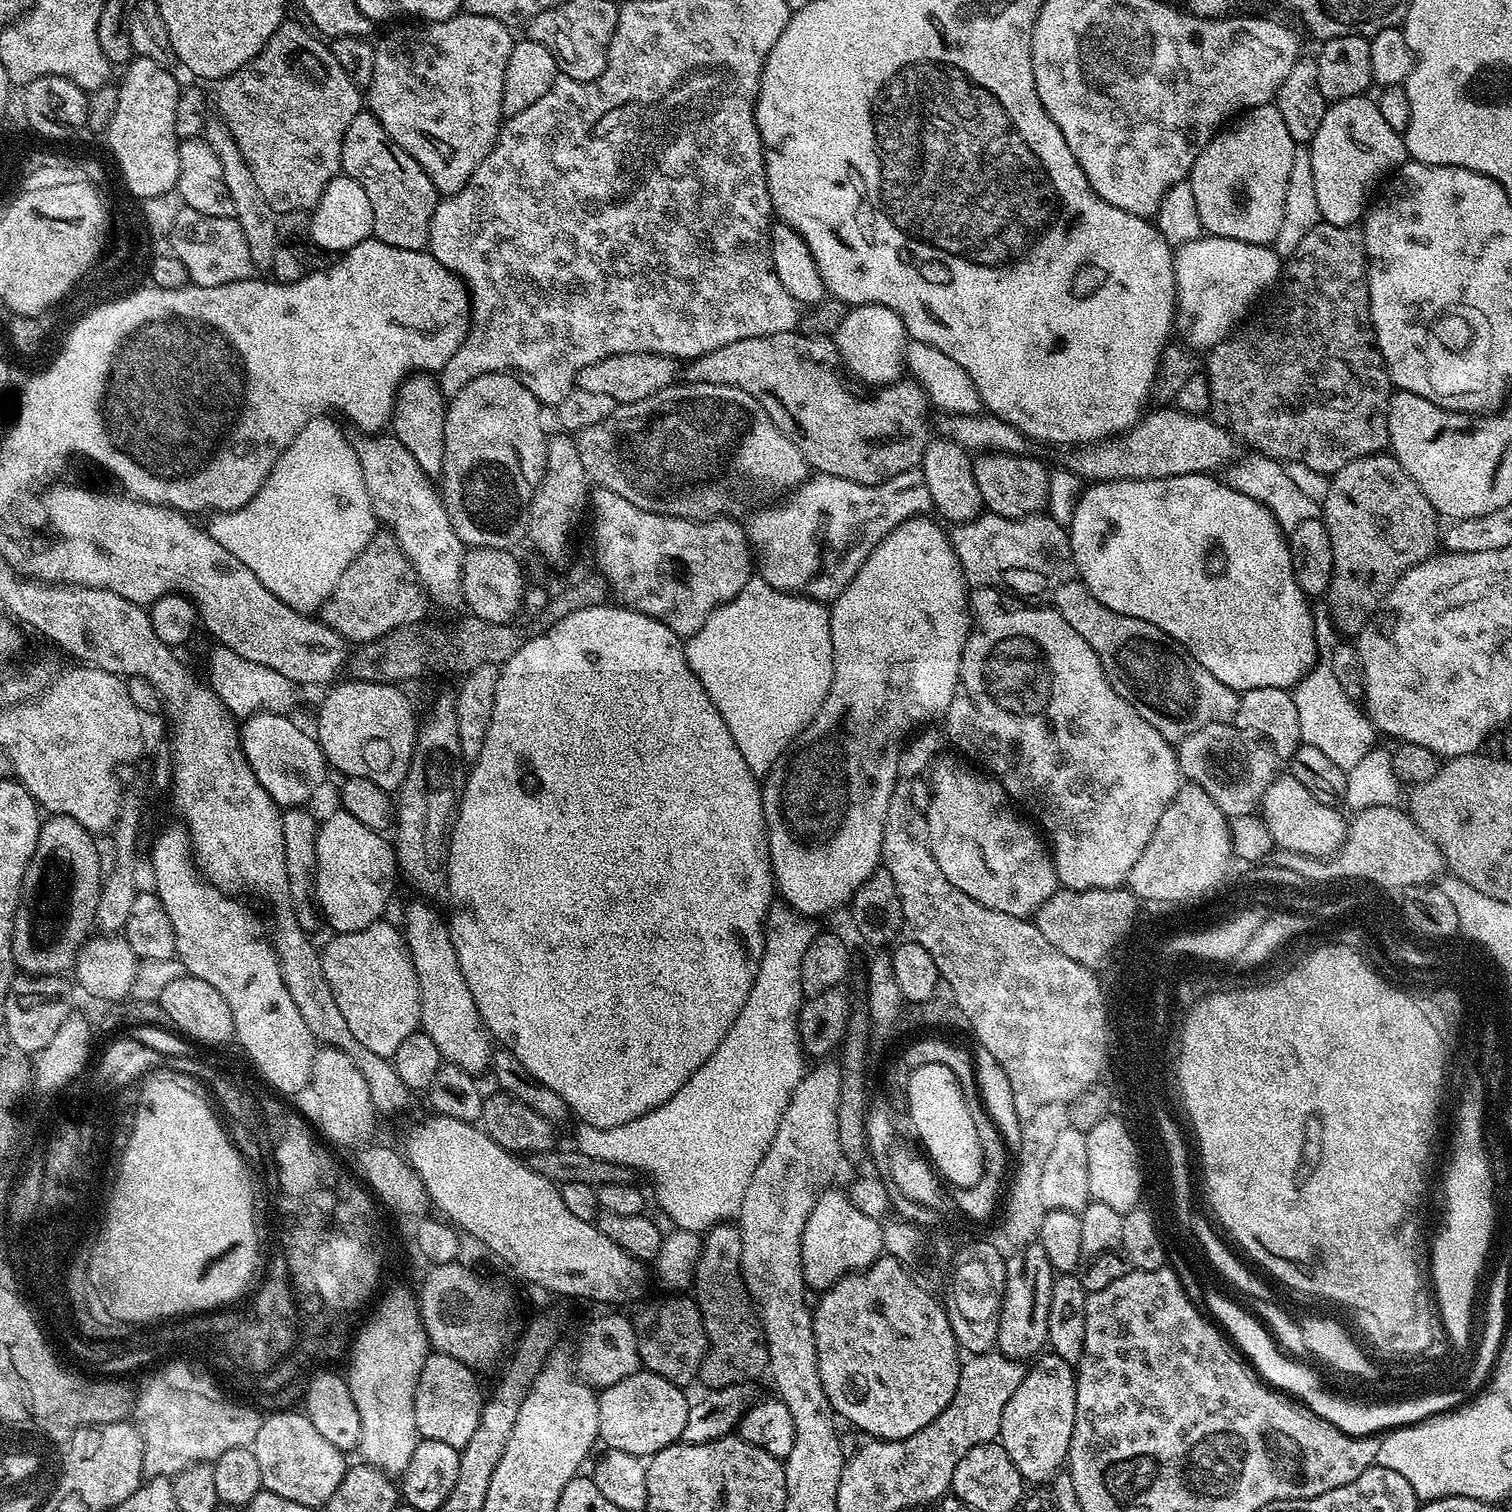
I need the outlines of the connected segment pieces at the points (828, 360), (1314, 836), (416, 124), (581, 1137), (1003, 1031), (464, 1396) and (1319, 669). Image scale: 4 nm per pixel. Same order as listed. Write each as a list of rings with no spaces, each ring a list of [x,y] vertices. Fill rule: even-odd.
[[[799,330],[742,338],[687,361],[685,368],[688,369],[685,372],[683,369],[682,376],[687,383],[734,386],[750,394],[770,414],[772,424],[798,446],[817,473],[859,484],[881,484],[906,470],[921,467],[930,439],[927,392],[912,378],[901,378],[883,386],[869,386],[853,378],[840,359],[835,339],[806,336]],[[900,400],[912,400],[912,420],[906,409],[899,408]]]
[[[1291,774],[1277,775],[1270,782],[1259,807],[1264,825],[1270,830],[1273,845],[1277,849],[1325,858],[1337,852],[1344,843],[1346,820],[1340,817],[1339,810],[1339,807],[1319,801]]]
[[[457,14],[448,20],[420,22],[417,25],[417,28],[396,28],[393,32],[386,33],[380,41],[378,39],[375,41],[374,78],[370,78],[366,89],[366,108],[384,127],[386,134],[390,134],[392,141],[402,146],[402,150],[406,150],[406,154],[410,154],[410,158],[414,158],[414,162],[418,162],[418,166],[426,170],[437,193],[453,196],[466,186],[466,182],[470,182],[474,170],[482,162],[482,158],[490,154],[490,150],[496,144],[497,136],[500,135],[502,121],[505,119],[502,110],[502,78],[506,78],[506,62],[510,62],[514,36],[502,22],[494,22],[494,18],[482,18],[481,16]]]
[[[783,902],[773,903],[768,910],[762,962],[758,966],[754,986],[750,990],[738,1018],[734,1018],[732,1028],[726,1034],[726,1038],[722,1038],[722,1042],[718,1042],[718,1050],[714,1050],[714,1054],[710,1054],[710,1058],[706,1058],[706,1062],[702,1062],[702,1066],[698,1066],[698,1070],[694,1070],[694,1074],[690,1074],[688,1081],[670,1099],[662,1102],[662,1106],[642,1114],[642,1118],[634,1118],[634,1122],[626,1122],[622,1126],[614,1126],[613,1128],[599,1128],[598,1126],[581,1123],[575,1125],[576,1140],[574,1140],[574,1147],[582,1150],[582,1154],[590,1154],[590,1158],[602,1158],[602,1162],[614,1162],[627,1168],[634,1168],[640,1172],[644,1170],[654,1176],[657,1184],[656,1200],[660,1203],[661,1210],[673,1220],[673,1225],[677,1229],[704,1234],[715,1224],[732,1222],[739,1217],[740,1207],[746,1194],[746,1186],[750,1186],[750,1178],[754,1178],[754,1170],[758,1166],[758,1162],[762,1162],[770,1142],[774,1142],[778,1122],[782,1122],[782,1114],[792,1100],[792,1092],[804,1077],[806,1071],[804,1060],[806,1061],[806,1056],[800,1046],[800,1036],[796,1032],[796,1023],[800,1017],[800,1006],[806,1000],[802,990],[802,958],[806,958],[806,950],[810,950],[810,942],[818,935],[818,928],[815,928],[812,924],[815,923],[811,919],[801,916],[799,912],[789,908],[787,904]]]
[[[931,728],[917,731],[906,746],[901,747],[898,758],[900,774],[890,794],[880,859],[890,878],[894,878],[894,886],[898,886],[904,923],[911,939],[930,950],[930,958],[934,958],[934,966],[938,966],[941,981],[948,984],[957,1006],[969,1018],[971,1034],[980,1039],[979,1047],[988,1050],[1005,1070],[1017,1112],[1021,1118],[1026,1118],[1034,1114],[1038,1106],[1050,1106],[1050,1102],[1068,1104],[1088,1091],[1100,1066],[1104,1045],[1104,1012],[1101,1012],[1100,1002],[1102,991],[1099,989],[1097,973],[1054,950],[1054,946],[1042,938],[1042,930],[1038,930],[1031,919],[990,910],[974,902],[970,894],[962,894],[962,890],[958,890],[958,886],[954,886],[954,882],[942,874],[927,843],[912,837],[924,838],[928,835],[928,817],[921,809],[919,812],[912,801],[912,783],[923,768],[928,770],[933,767],[934,761],[941,755],[940,747],[946,744],[941,729]]]
[[[438,1351],[428,1355],[414,1398],[414,1422],[417,1433],[423,1439],[446,1442],[446,1446],[454,1446],[457,1450],[462,1450],[466,1442],[470,1442],[474,1430],[478,1430],[482,1407],[476,1375],[468,1365],[458,1362],[458,1358],[450,1358]]]
[[[1331,619],[1316,620],[1316,646],[1318,662],[1300,679],[1292,692],[1294,706],[1298,706],[1298,730],[1301,741],[1322,750],[1331,762],[1340,766],[1344,773],[1357,765],[1372,748],[1377,747],[1378,733],[1361,707],[1344,693],[1336,668],[1332,665],[1332,636],[1334,625]]]

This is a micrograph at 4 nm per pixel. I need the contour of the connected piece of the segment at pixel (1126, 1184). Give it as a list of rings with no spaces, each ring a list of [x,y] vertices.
[[[1109,1114],[1098,1126],[1086,1133],[1086,1158],[1090,1166],[1090,1194],[1092,1200],[1098,1204],[1105,1204],[1121,1214],[1137,1207],[1140,1200],[1140,1170],[1142,1163],[1139,1150],[1135,1148],[1133,1134],[1128,1133],[1128,1128],[1116,1117]]]

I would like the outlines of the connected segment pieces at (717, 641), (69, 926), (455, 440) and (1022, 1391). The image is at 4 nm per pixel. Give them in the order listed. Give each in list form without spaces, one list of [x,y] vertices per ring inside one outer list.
[[[753,578],[746,582],[746,586],[742,586],[742,590],[733,600],[727,600],[724,604],[719,604],[710,614],[710,618],[706,618],[706,622],[702,622],[702,630],[698,630],[693,636],[687,637],[684,653],[688,659],[690,670],[696,675],[698,682],[702,682],[710,702],[714,702],[718,714],[722,714],[722,718],[734,738],[734,746],[738,746],[738,750],[742,750],[742,758],[746,758],[746,766],[757,778],[767,776],[768,771],[774,766],[774,762],[778,762],[778,758],[783,752],[788,751],[792,741],[800,735],[800,731],[818,714],[818,710],[830,690],[830,682],[832,681],[832,639],[830,638],[828,613],[829,609],[821,601],[810,600],[806,596],[791,592],[779,592],[774,586],[767,584],[765,580]]]
[[[49,815],[47,819],[40,825],[40,833],[38,834],[38,842],[36,849],[32,855],[31,862],[28,863],[28,869],[24,875],[24,885],[20,887],[20,907],[16,910],[16,921],[14,922],[14,930],[12,931],[12,963],[17,969],[20,968],[21,973],[27,974],[32,978],[59,977],[61,974],[67,973],[69,969],[75,965],[80,949],[84,947],[89,939],[90,933],[93,931],[96,922],[96,907],[98,906],[98,898],[100,897],[100,886],[102,883],[102,868],[100,872],[100,852],[96,849],[93,833],[87,828],[83,828],[78,822],[74,822],[74,818],[69,816]]]
[[[487,372],[462,386],[447,401],[444,413],[444,470],[442,499],[454,526],[454,534],[466,546],[511,549],[525,539],[528,531],[528,507],[536,485],[544,476],[548,442],[540,425],[542,405],[534,398],[523,379],[506,372]]]
[[[1041,1355],[1022,1378],[1022,1386],[1014,1390],[1014,1398],[1002,1410],[1002,1426],[998,1442],[1014,1462],[1025,1481],[1040,1484],[1065,1467],[1070,1438],[1076,1421],[1076,1372],[1061,1356]]]

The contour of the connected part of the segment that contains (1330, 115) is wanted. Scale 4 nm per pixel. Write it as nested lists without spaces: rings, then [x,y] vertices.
[[[1367,95],[1329,103],[1324,109],[1322,126],[1318,126],[1318,134],[1314,134],[1312,139],[1310,151],[1320,219],[1334,226],[1355,225],[1365,215],[1363,200],[1368,196],[1368,187],[1383,172],[1391,173],[1409,159],[1403,135],[1390,130],[1382,114],[1378,114],[1375,99]]]

